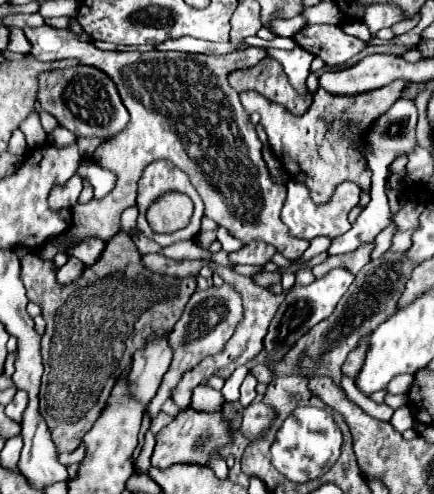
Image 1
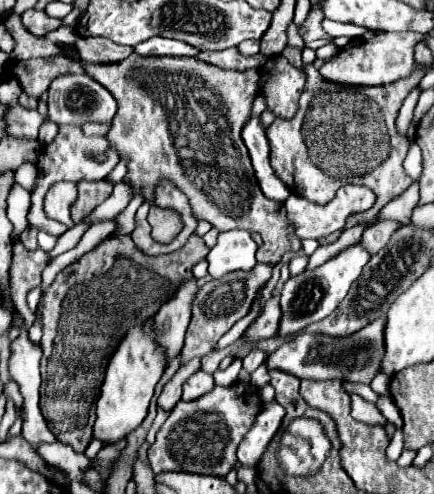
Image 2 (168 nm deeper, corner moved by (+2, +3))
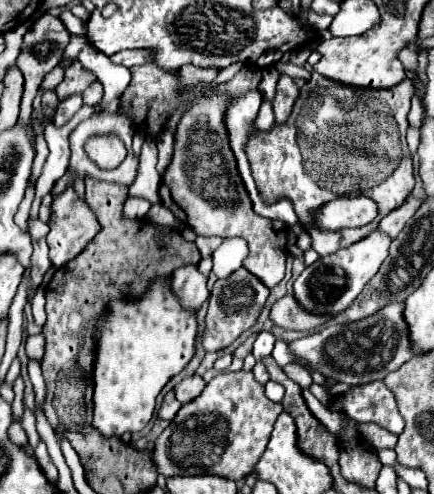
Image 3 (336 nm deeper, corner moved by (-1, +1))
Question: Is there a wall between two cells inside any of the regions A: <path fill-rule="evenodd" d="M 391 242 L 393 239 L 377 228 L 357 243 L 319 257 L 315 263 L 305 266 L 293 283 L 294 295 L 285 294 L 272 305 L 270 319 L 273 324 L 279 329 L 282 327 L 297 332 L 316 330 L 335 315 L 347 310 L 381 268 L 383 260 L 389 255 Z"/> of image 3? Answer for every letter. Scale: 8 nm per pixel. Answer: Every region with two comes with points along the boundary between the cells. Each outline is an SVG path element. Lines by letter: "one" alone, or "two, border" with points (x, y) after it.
A: two, border (294, 295), (294, 298), (306, 310), (334, 315)

